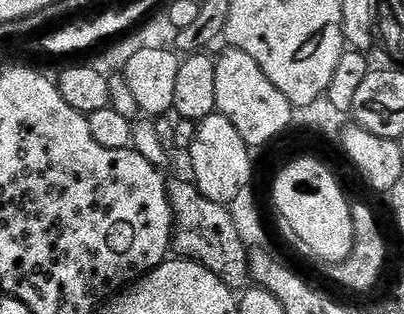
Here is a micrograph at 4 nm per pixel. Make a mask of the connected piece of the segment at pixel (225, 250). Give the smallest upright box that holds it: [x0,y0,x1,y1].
[167,177,250,292]

